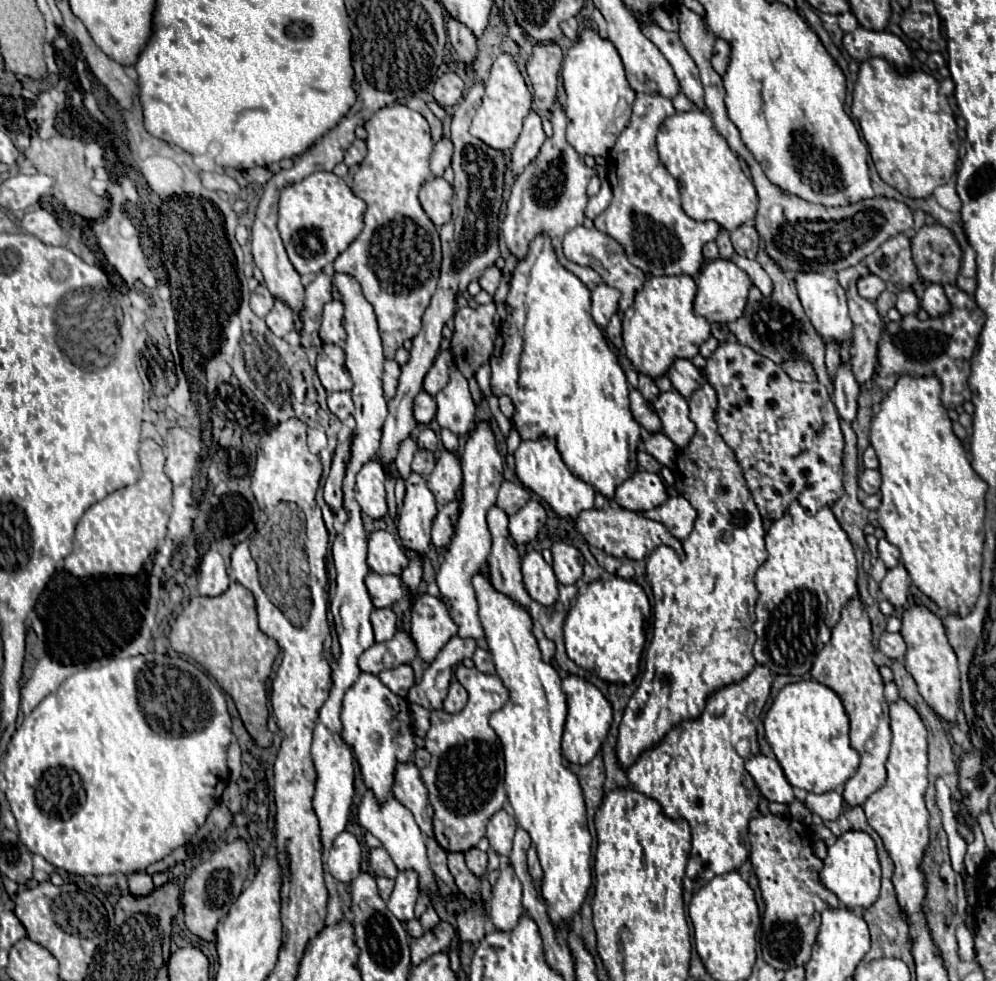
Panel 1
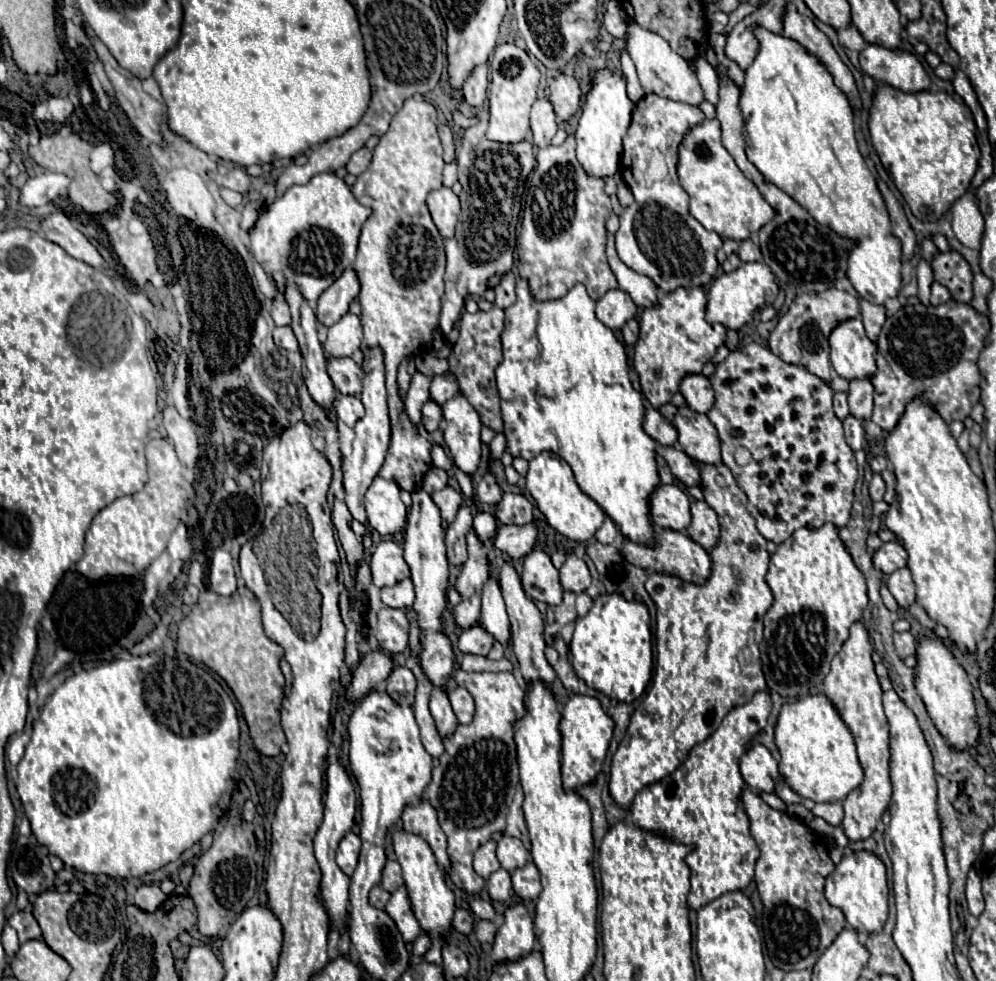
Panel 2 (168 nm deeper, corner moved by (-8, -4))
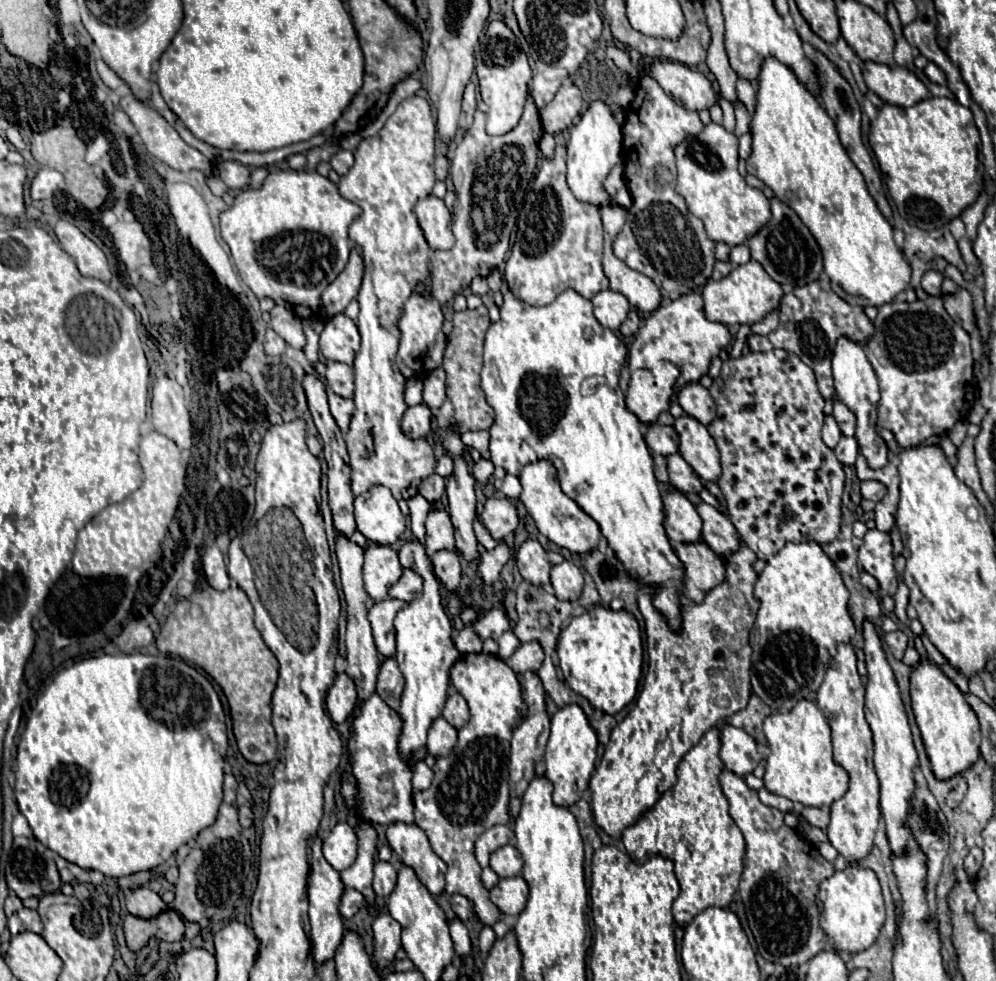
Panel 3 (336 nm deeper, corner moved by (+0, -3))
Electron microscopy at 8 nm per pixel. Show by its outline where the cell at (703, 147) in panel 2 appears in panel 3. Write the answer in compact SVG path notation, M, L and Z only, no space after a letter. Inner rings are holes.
M708 124L698 136L686 138L676 146L676 166L678 166L678 184L676 192L686 200L690 214L700 218L706 226L708 236L714 242L726 242L728 246L738 246L746 238L752 238L770 218L770 200L758 188L750 188L738 172L738 138L732 132L726 132L720 124Z

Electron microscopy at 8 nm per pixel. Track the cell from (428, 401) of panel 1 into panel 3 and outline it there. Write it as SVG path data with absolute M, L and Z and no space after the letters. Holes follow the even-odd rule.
M426 404L410 406L402 416L402 432L412 440L424 438L430 432L430 422L432 422L432 414Z

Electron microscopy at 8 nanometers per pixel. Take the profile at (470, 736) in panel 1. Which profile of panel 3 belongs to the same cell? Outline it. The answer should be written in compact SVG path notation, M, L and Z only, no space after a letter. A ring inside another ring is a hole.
M462 654L450 670L454 688L464 696L470 708L470 722L458 730L458 746L452 756L438 758L434 766L434 782L428 790L414 798L416 824L428 834L434 852L448 864L446 892L464 894L472 900L474 910L484 926L494 926L500 910L490 902L482 884L482 868L474 856L474 840L494 824L512 824L508 812L508 756L510 740L516 724L524 720L528 706L524 704L516 672L492 654Z

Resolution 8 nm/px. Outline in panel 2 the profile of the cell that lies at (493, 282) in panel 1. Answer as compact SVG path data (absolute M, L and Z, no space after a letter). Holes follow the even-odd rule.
M494 306L489 311L479 310L476 313L464 311L460 318L460 337L452 347L452 353L448 357L450 371L456 375L460 383L460 391L466 395L466 399L472 403L472 407L480 413L480 419L484 425L494 429L496 433L502 431L502 415L500 415L500 403L498 403L498 391L496 391L496 379L494 371L496 365L500 365L502 357L502 331L504 331L505 313L503 309Z

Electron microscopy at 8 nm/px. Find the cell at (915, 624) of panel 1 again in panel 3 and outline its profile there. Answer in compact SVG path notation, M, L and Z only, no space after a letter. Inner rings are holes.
M920 662L910 676L910 696L916 724L922 734L922 742L932 766L932 772L938 780L948 780L980 758L980 726L974 710L964 700L958 686L944 676L944 672L932 662Z

